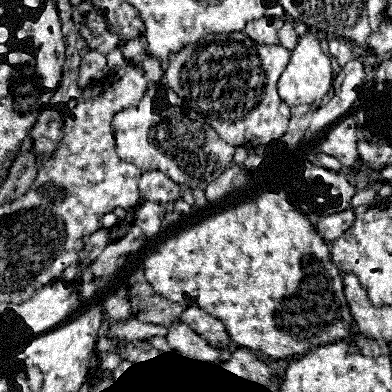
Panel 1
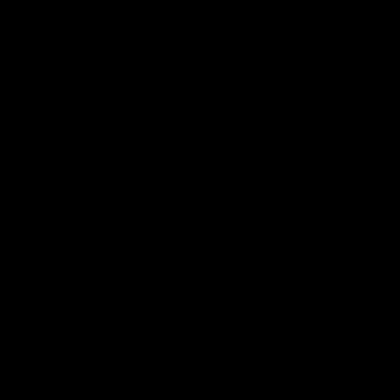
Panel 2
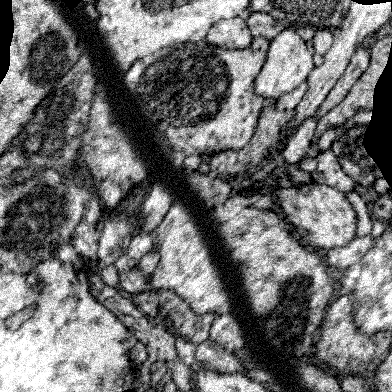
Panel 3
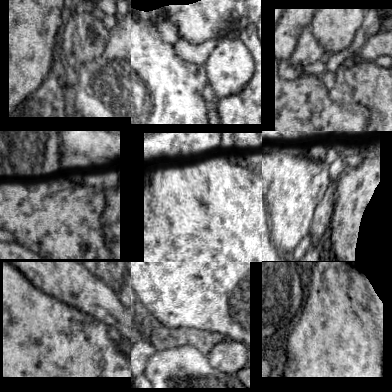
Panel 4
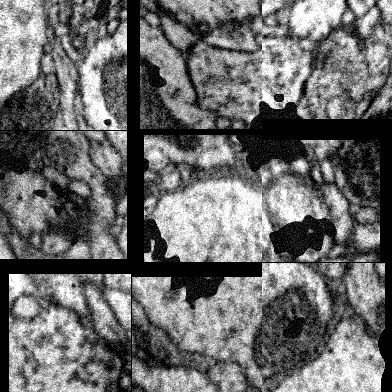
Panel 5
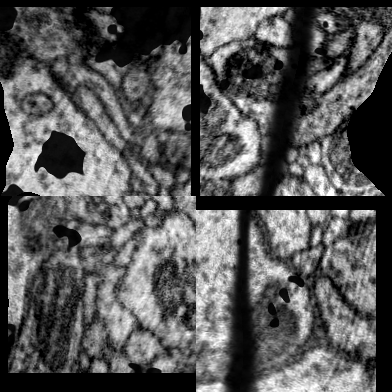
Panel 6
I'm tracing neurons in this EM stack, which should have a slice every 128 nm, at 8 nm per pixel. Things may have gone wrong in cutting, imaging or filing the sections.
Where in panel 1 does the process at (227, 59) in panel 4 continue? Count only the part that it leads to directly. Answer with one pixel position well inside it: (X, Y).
(263, 32)

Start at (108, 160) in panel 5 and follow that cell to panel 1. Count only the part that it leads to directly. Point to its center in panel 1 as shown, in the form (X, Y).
(155, 186)

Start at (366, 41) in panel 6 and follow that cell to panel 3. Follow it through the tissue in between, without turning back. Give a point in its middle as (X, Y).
(359, 63)

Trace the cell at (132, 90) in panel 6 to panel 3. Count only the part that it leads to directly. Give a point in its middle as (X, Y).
(132, 282)

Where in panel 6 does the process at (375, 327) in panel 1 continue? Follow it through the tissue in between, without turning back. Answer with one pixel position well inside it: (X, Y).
(367, 339)

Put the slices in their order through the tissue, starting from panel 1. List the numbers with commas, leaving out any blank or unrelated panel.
1, 3, 6, 5, 4

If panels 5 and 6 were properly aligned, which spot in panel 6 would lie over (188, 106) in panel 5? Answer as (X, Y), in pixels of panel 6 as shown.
(223, 116)

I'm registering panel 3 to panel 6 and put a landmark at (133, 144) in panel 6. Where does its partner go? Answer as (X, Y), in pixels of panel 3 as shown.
(138, 313)

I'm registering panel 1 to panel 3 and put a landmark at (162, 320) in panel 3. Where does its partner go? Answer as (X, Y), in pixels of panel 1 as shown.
(127, 306)

